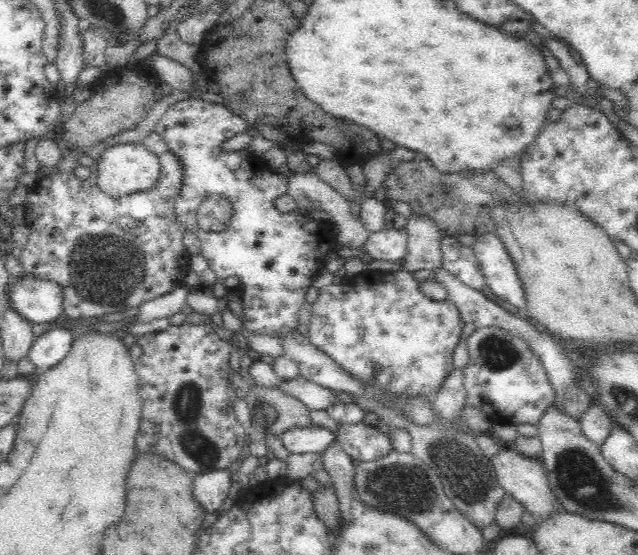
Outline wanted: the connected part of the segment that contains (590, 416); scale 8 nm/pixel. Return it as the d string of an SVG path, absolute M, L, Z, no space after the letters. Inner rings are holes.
M595 401L581 415L578 423L581 425L586 439L599 447L605 443L605 439L615 426L615 422L607 410Z

